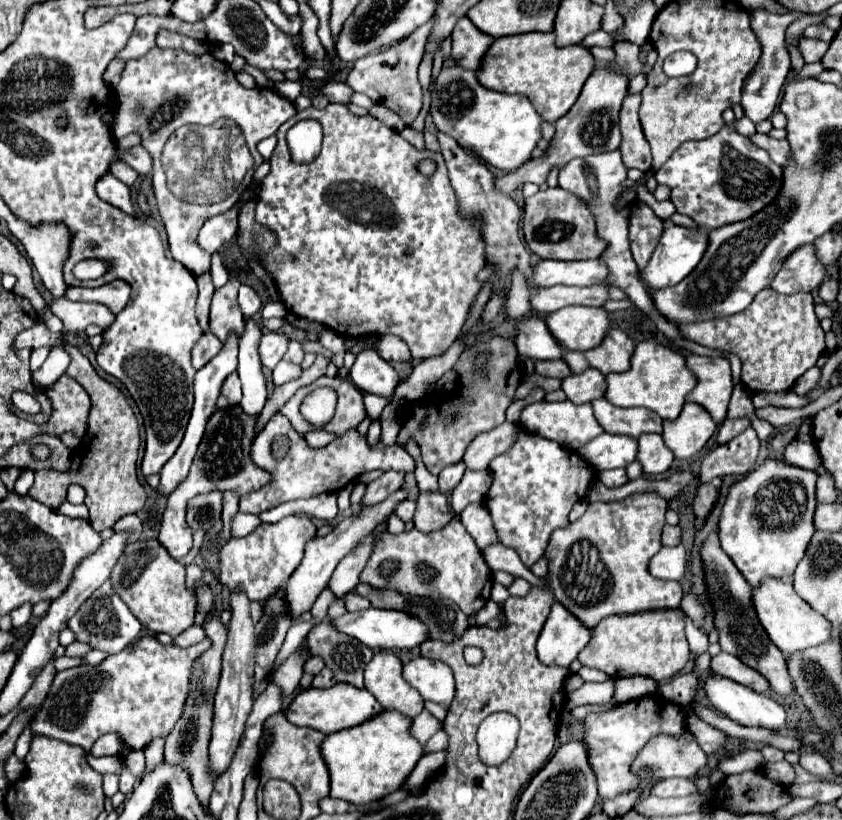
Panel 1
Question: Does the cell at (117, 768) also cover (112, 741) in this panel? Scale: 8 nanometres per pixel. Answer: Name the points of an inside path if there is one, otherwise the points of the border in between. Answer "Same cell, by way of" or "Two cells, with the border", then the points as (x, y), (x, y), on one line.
Two cells, with the border (89, 753), (91, 756), (94, 756), (95, 758), (104, 758), (112, 755), (121, 755)

